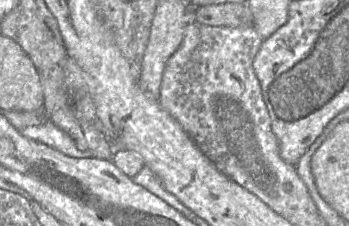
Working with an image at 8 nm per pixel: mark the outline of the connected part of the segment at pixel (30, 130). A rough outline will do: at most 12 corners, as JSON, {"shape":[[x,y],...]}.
{"shape":[[50,120],[21,129],[28,139],[69,157],[91,157]]}

